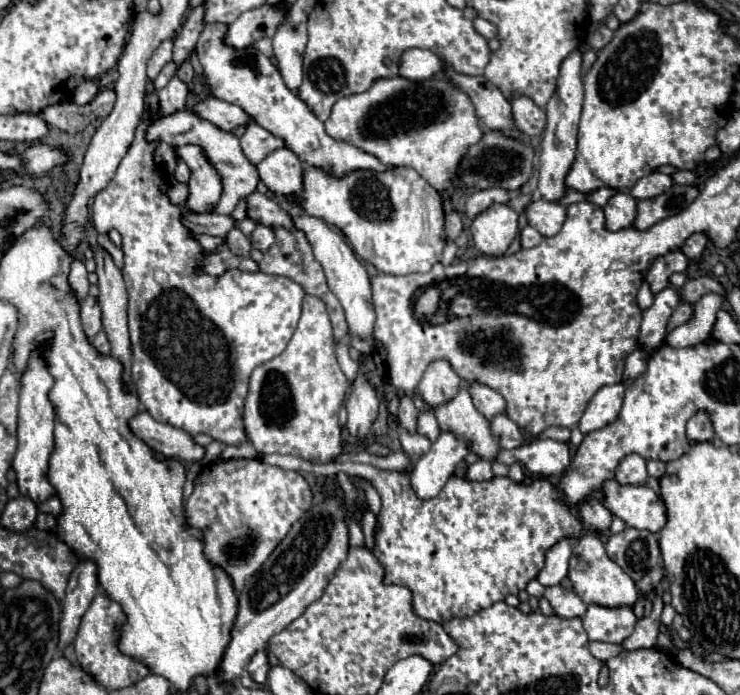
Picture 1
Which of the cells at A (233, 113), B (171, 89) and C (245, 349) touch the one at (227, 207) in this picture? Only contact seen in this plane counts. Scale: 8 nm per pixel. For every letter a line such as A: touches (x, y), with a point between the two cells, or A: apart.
A: touches (211, 122)
B: touches (171, 113)
C: touches (147, 131)

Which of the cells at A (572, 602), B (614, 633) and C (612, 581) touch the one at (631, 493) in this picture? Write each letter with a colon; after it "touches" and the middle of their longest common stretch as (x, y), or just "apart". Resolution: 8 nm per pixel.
A: apart
B: apart
C: apart

